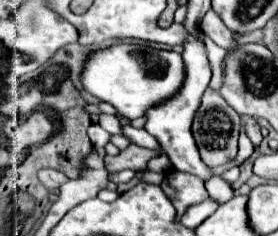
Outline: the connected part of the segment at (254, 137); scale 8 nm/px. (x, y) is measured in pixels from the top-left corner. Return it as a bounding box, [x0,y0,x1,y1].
[244,116,262,146]

